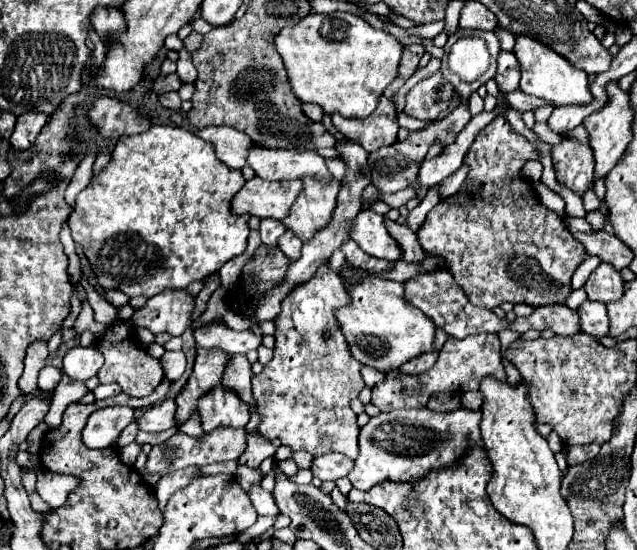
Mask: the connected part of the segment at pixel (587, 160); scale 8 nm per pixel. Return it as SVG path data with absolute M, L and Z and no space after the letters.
M565 139L563 143L553 147L551 155L557 173L557 183L583 197L583 193L591 189L595 181L595 161L591 147Z

